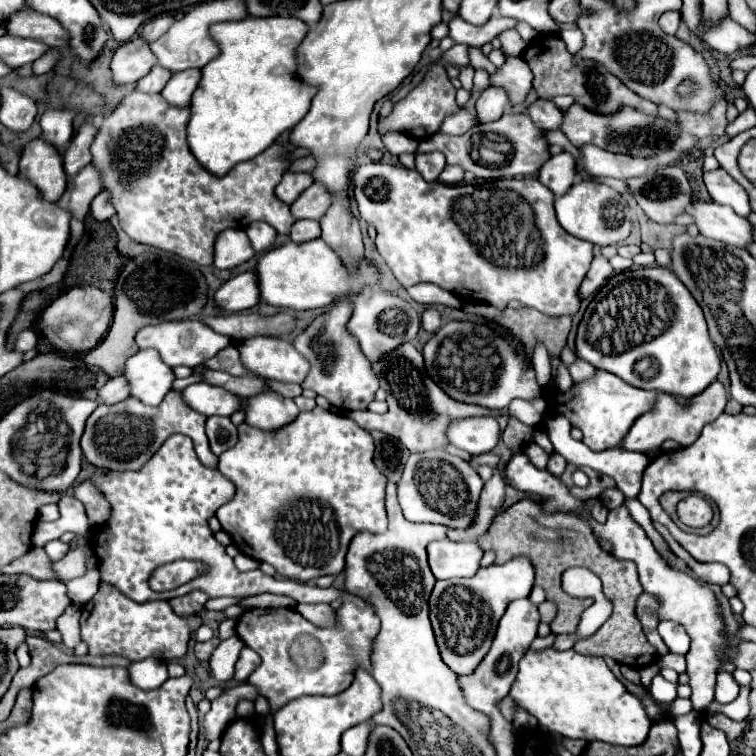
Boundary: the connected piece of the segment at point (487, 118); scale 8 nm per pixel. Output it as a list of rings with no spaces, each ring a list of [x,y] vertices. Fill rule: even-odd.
[[[488,88],[480,94],[480,98],[476,100],[476,118],[478,122],[492,122],[498,120],[504,110],[508,106],[508,96],[502,88]]]

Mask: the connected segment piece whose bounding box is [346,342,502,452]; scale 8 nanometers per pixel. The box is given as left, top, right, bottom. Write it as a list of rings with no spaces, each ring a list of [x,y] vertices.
[[[410,342],[400,344],[400,348],[388,352],[388,356],[382,356],[380,362],[372,362],[372,370],[376,372],[376,376],[380,380],[380,388],[384,388],[388,392],[388,412],[382,416],[376,416],[368,410],[356,410],[356,412],[346,412],[346,416],[352,418],[356,424],[360,424],[364,430],[382,430],[382,432],[398,438],[410,452],[442,448],[448,442],[444,436],[444,430],[450,424],[450,420],[454,420],[454,418],[502,414],[500,410],[488,410],[482,406],[464,404],[464,402],[452,400],[448,394],[444,394],[440,390],[440,386],[436,386],[432,382],[432,378],[428,378],[428,372],[424,368],[424,358]]]

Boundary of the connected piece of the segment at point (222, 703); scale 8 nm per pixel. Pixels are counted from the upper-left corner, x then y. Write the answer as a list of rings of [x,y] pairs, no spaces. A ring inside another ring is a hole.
[[[250,684],[224,690],[216,700],[212,700],[212,708],[204,718],[206,738],[208,740],[220,738],[222,732],[236,720],[236,714],[234,714],[236,704],[240,700],[256,700],[256,698],[258,698],[258,690]]]

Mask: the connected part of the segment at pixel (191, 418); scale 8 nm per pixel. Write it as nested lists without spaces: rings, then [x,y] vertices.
[[[170,390],[160,406],[152,408],[136,398],[126,398],[114,406],[98,406],[86,422],[86,430],[82,436],[82,452],[86,460],[104,470],[138,470],[142,464],[160,448],[160,444],[180,432],[192,438],[196,454],[204,466],[214,468],[218,458],[208,448],[208,438],[204,432],[206,416],[188,408],[180,396],[180,392]]]

